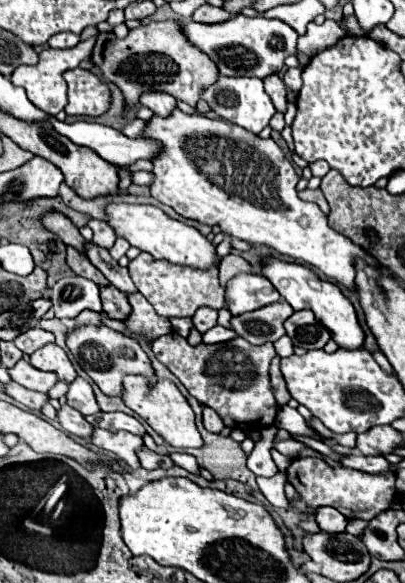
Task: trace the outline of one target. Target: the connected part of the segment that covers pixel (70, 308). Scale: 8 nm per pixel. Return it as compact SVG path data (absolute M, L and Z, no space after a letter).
M80 276L58 280L50 288L50 302L56 318L76 318L82 310L102 312L100 288Z

